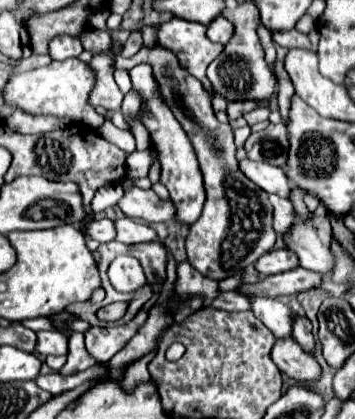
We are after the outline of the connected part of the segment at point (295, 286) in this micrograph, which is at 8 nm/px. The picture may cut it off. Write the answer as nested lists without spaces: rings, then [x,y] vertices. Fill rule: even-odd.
[[[297,266],[295,270],[267,276],[257,284],[241,284],[241,294],[263,294],[263,296],[289,296],[305,290],[315,290],[321,284],[319,272],[309,272],[307,268]]]

